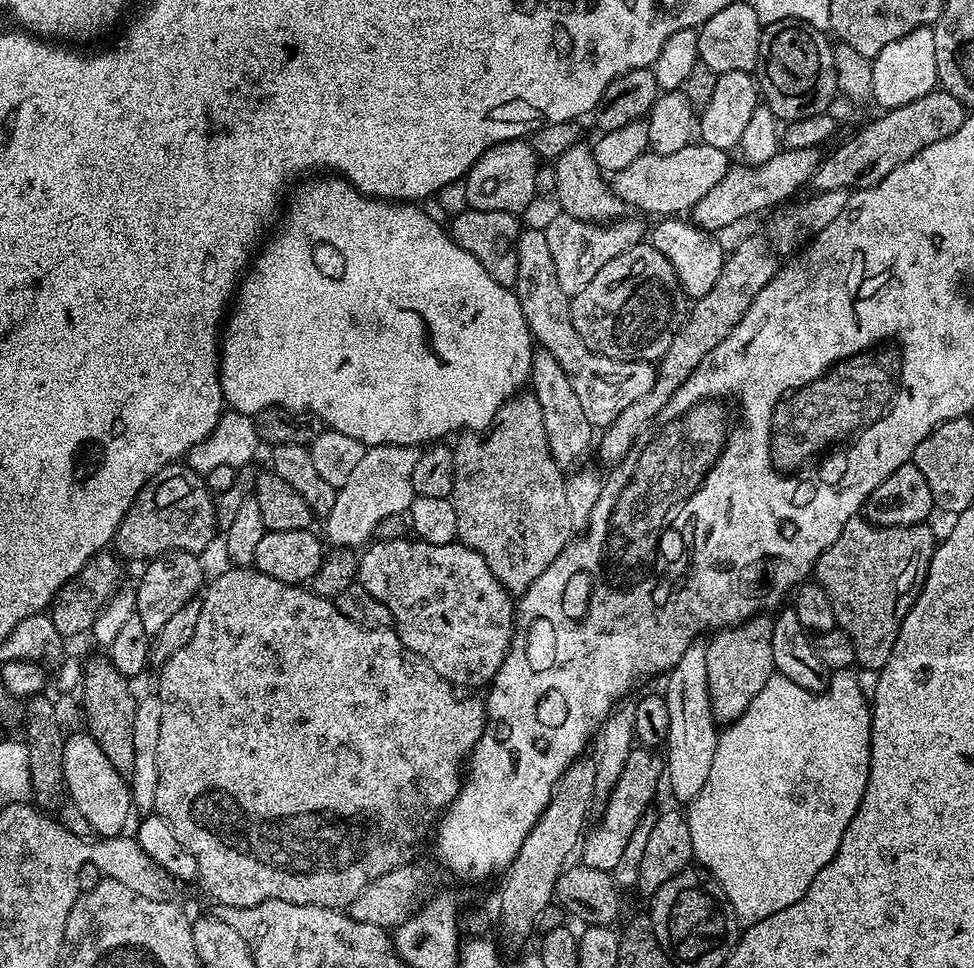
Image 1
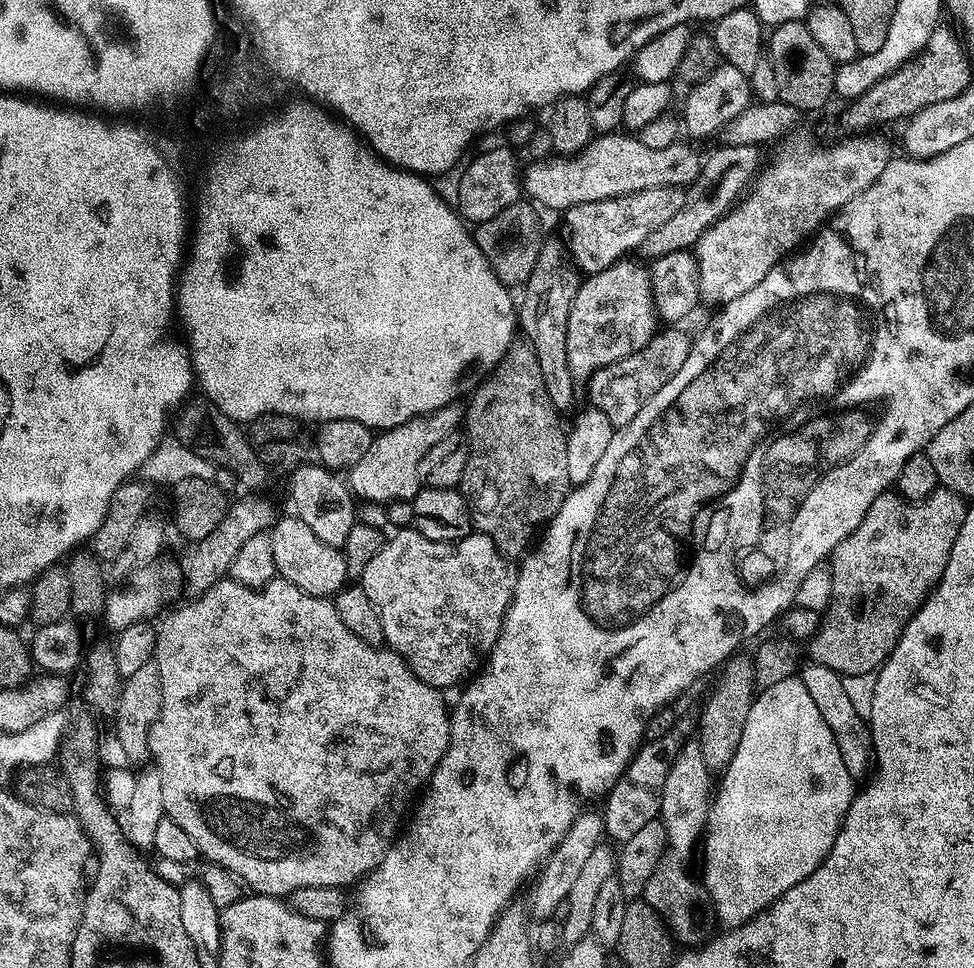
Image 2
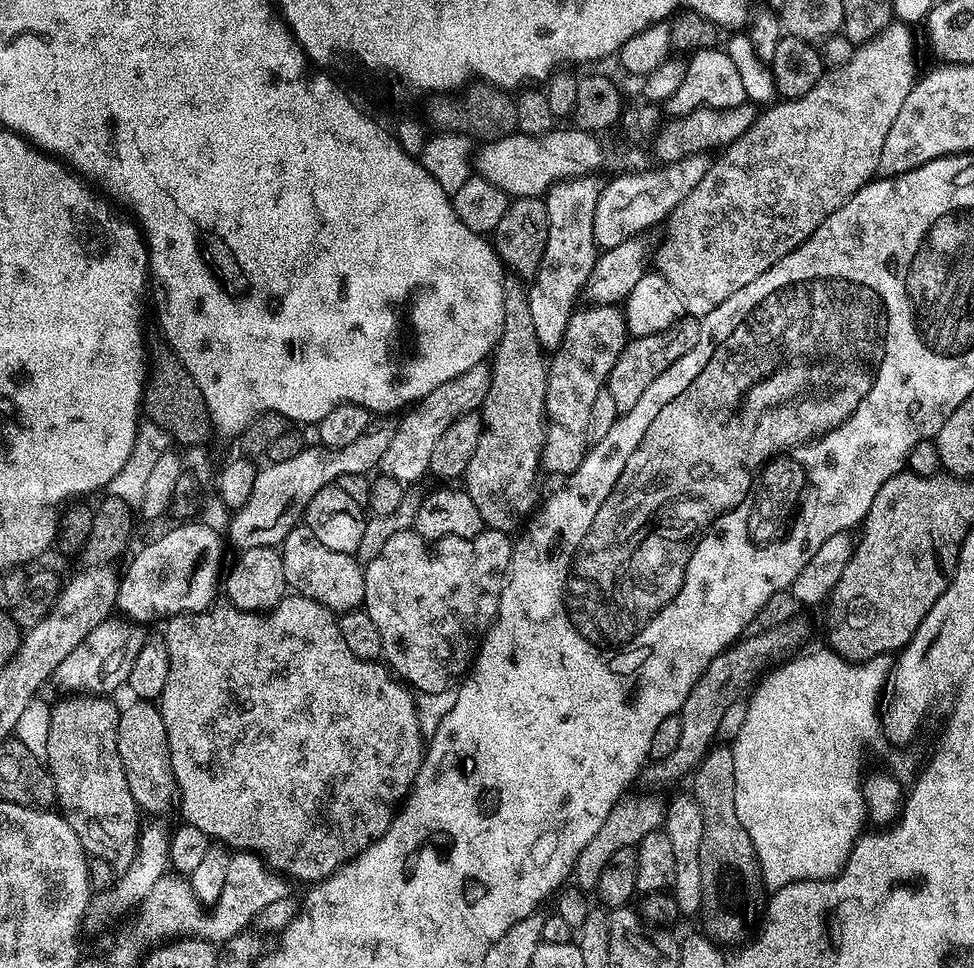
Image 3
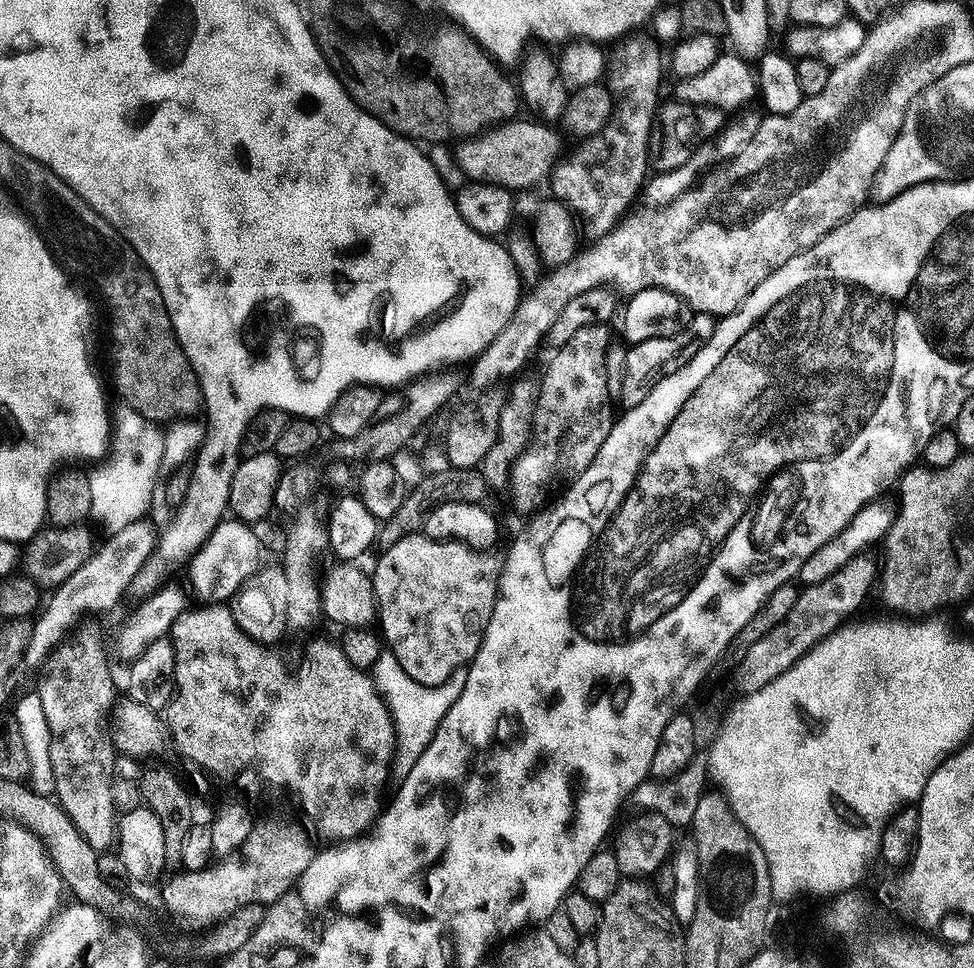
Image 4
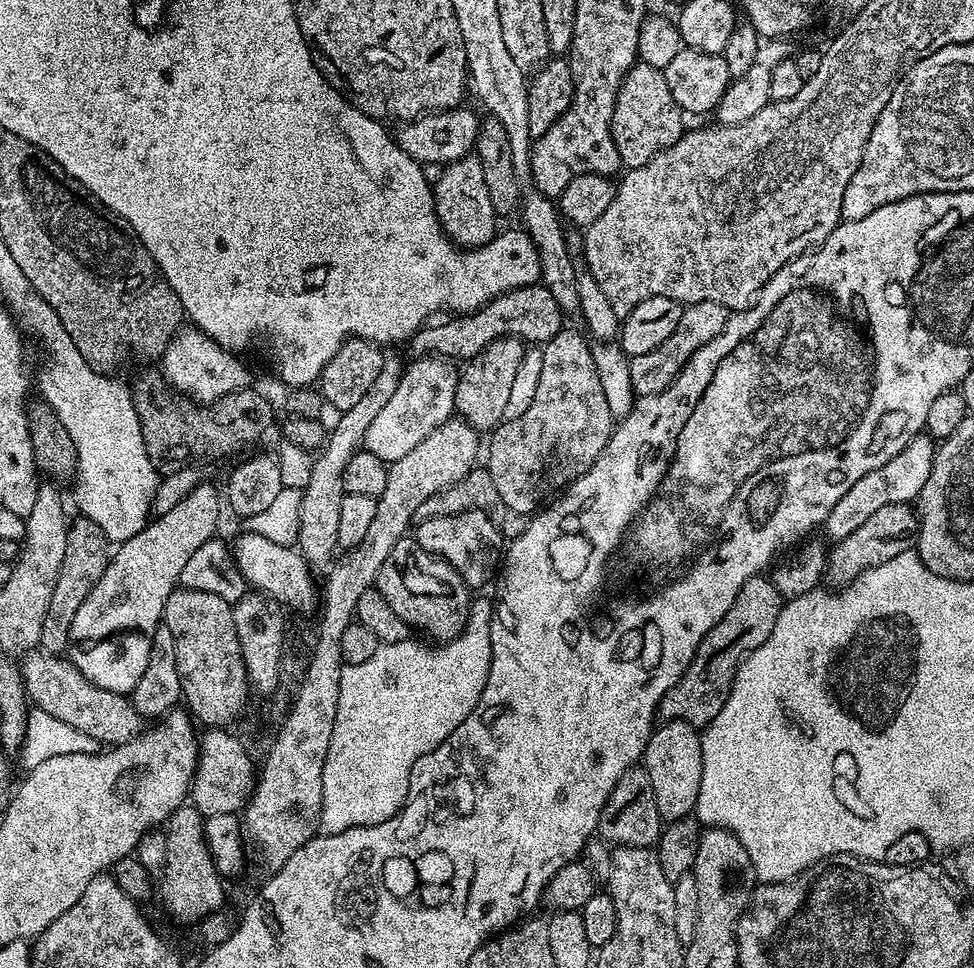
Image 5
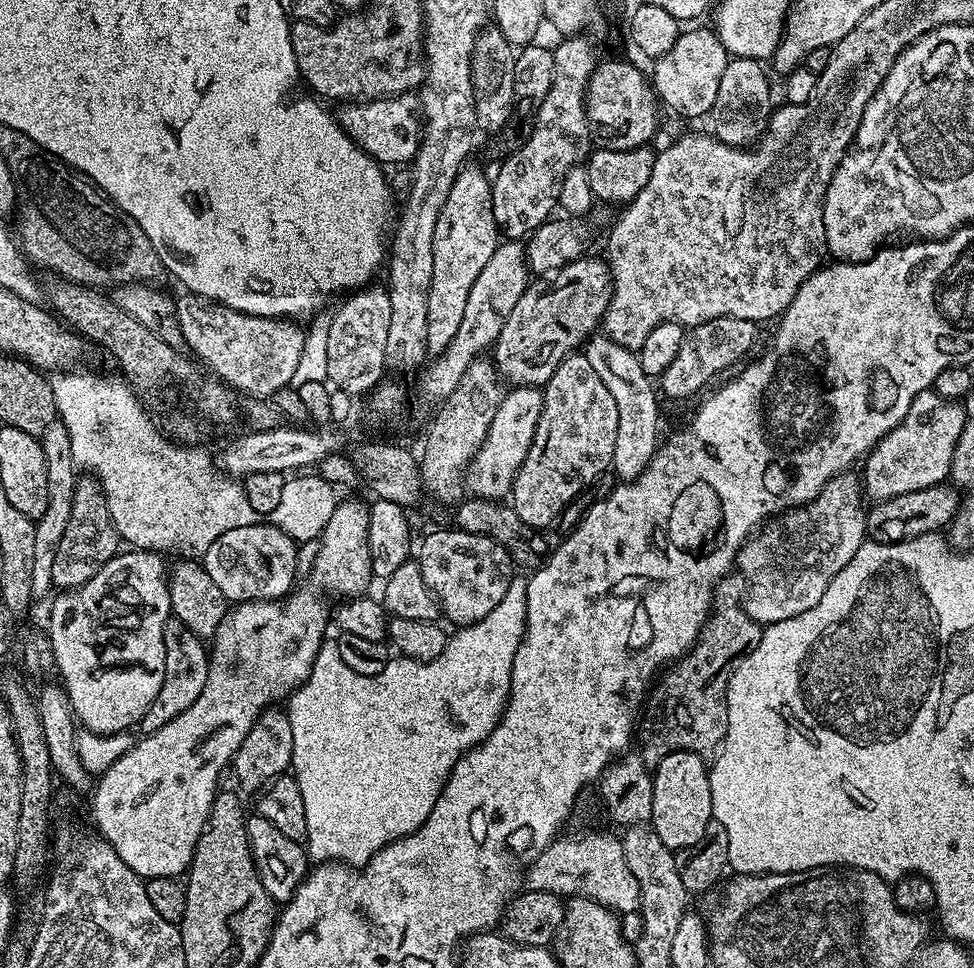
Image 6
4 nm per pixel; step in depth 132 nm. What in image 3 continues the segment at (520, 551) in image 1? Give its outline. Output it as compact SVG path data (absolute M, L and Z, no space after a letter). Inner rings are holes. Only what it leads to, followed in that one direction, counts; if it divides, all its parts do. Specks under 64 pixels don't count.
M512 274L505 275L503 282L502 334L498 338L496 347L492 349L489 389L486 390L484 403L478 409L482 425L480 437L478 446L474 446L474 455L470 457L470 466L466 466L464 471L462 487L465 492L470 494L474 506L478 506L478 514L484 519L488 528L512 534L537 511L542 500L540 488L536 483L540 480L544 459L544 434L546 431L544 411L546 410L548 364L546 363L546 353L538 342L538 333L534 330L525 285Z

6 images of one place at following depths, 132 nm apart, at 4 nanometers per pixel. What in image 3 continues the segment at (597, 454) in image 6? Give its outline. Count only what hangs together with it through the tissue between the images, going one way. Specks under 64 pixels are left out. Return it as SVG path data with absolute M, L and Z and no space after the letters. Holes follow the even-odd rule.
M596 302L593 308L581 307L573 312L566 326L566 334L562 338L562 346L551 353L548 364L548 385L546 386L546 431L544 434L543 467L552 472L571 474L582 466L585 456L590 450L590 410L601 390L607 385L610 370L614 370L614 362L622 354L622 350L630 339L625 314L619 307L608 302Z

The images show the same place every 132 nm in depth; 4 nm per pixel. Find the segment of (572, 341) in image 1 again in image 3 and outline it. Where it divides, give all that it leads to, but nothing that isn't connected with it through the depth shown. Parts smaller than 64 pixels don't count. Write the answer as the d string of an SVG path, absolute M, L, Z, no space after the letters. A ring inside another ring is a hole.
M687 314L680 317L674 326L666 330L658 330L658 334L646 334L629 339L628 345L622 350L618 362L614 362L614 370L610 370L606 390L614 398L614 404L620 414L634 410L638 398L646 394L646 389L658 378L658 374L666 374L682 354L690 354L694 350L694 342L698 342L700 320Z

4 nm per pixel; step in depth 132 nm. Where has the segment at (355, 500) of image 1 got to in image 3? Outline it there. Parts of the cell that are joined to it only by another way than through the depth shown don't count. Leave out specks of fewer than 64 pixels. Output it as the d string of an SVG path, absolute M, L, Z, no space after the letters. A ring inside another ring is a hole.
M487 363L472 366L467 372L458 375L457 378L450 379L449 382L444 382L437 389L432 390L430 394L423 399L411 405L404 413L404 418L399 422L397 428L391 431L388 446L384 450L380 458L379 471L383 477L388 477L397 480L403 484L416 484L423 475L426 476L430 462L430 451L434 450L434 445L438 442L438 438L442 436L446 427L450 426L458 418L467 413L477 411L481 404L484 403L486 390L489 389L489 378L491 376L490 368Z

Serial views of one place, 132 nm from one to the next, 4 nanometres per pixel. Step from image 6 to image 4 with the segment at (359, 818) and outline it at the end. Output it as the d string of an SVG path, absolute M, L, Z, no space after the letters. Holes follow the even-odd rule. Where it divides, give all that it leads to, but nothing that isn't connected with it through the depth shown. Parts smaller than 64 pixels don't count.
M381 651L374 669L376 690L384 697L388 705L388 712L392 716L392 724L396 728L396 754L392 761L392 772L397 777L403 778L414 770L414 762L422 758L426 746L434 738L442 718L450 710L450 706L458 698L464 685L465 673L458 671L446 682L442 682L428 688L425 684L419 684L414 678L402 670L398 658L393 652Z

